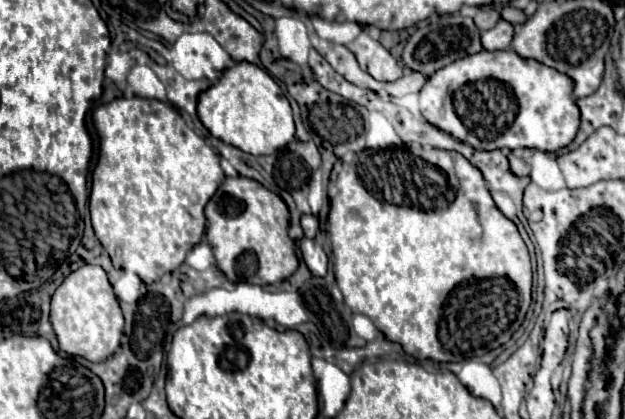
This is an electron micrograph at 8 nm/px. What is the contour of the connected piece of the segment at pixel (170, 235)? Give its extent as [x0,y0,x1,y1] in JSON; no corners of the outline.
[90,97,226,283]

